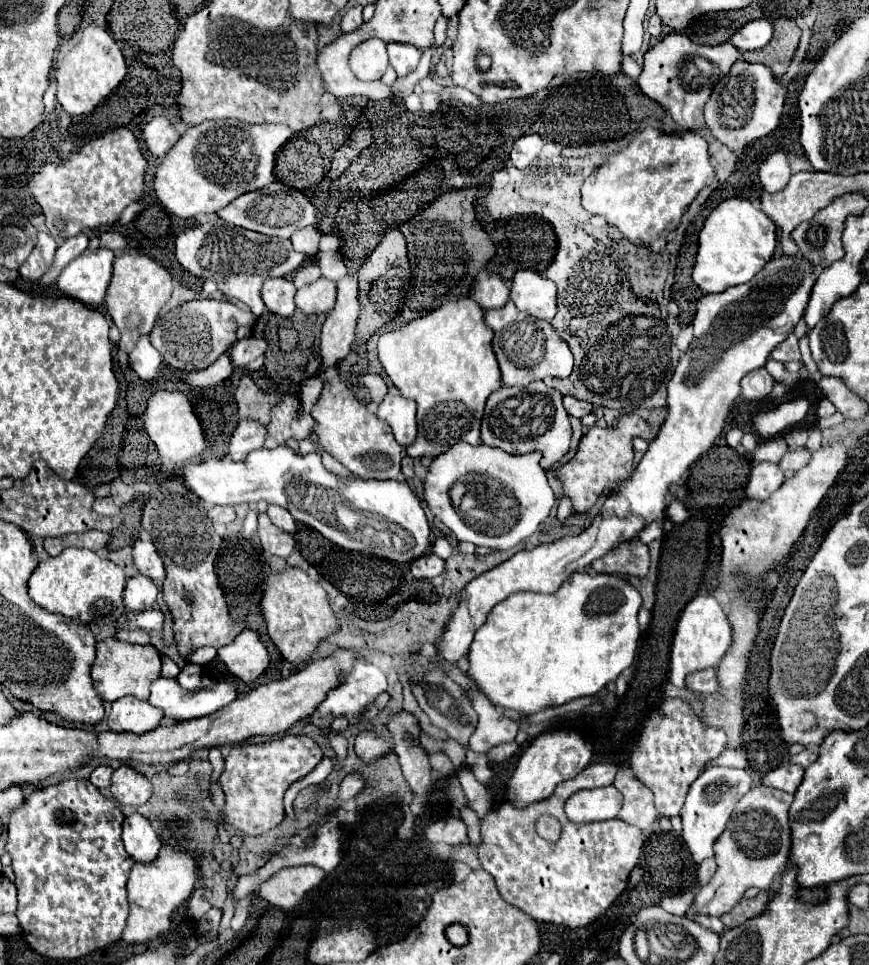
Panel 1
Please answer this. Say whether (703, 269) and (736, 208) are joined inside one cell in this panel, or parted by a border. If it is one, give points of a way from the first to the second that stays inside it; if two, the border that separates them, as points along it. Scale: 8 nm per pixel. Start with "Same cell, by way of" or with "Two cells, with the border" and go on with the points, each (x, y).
Same cell, by way of (721, 242)

